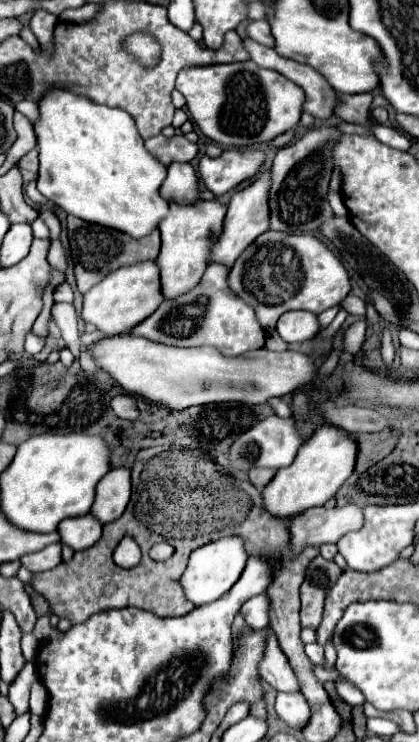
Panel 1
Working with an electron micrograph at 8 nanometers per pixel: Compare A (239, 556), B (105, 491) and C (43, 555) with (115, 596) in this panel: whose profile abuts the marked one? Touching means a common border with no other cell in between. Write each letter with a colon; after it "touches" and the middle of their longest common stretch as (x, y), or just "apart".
A: touches (183, 573)
B: touches (118, 518)
C: touches (47, 570)

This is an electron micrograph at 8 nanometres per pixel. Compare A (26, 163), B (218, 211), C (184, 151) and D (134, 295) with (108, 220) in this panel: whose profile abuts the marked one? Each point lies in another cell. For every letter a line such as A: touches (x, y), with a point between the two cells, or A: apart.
A: touches (38, 161)
B: touches (164, 216)
C: touches (152, 155)
D: apart

